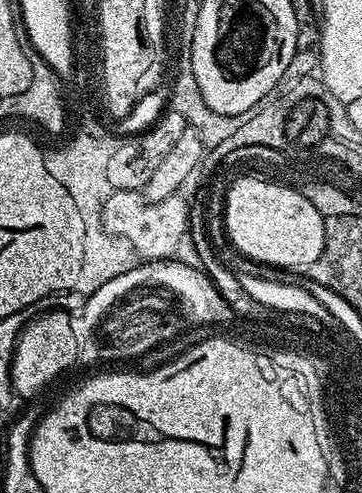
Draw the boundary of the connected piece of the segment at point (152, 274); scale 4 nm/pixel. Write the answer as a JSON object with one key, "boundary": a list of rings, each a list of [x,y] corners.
{"boundary":[[[177,258],[154,259],[138,263],[123,274],[109,280],[90,295],[80,312],[72,317],[73,333],[85,334],[85,330],[89,330],[89,326],[93,326],[93,318],[97,318],[97,314],[101,314],[101,310],[105,310],[105,306],[109,306],[109,302],[113,302],[113,298],[117,298],[117,294],[125,294],[125,290],[129,290],[129,286],[141,286],[141,282],[161,282],[161,286],[173,286],[173,290],[177,290],[177,294],[181,294],[181,298],[185,298],[185,306],[189,306],[189,310],[193,310],[193,314],[197,314],[197,318],[205,318],[203,322],[205,328],[234,321],[233,310],[203,269],[187,266]]]}

